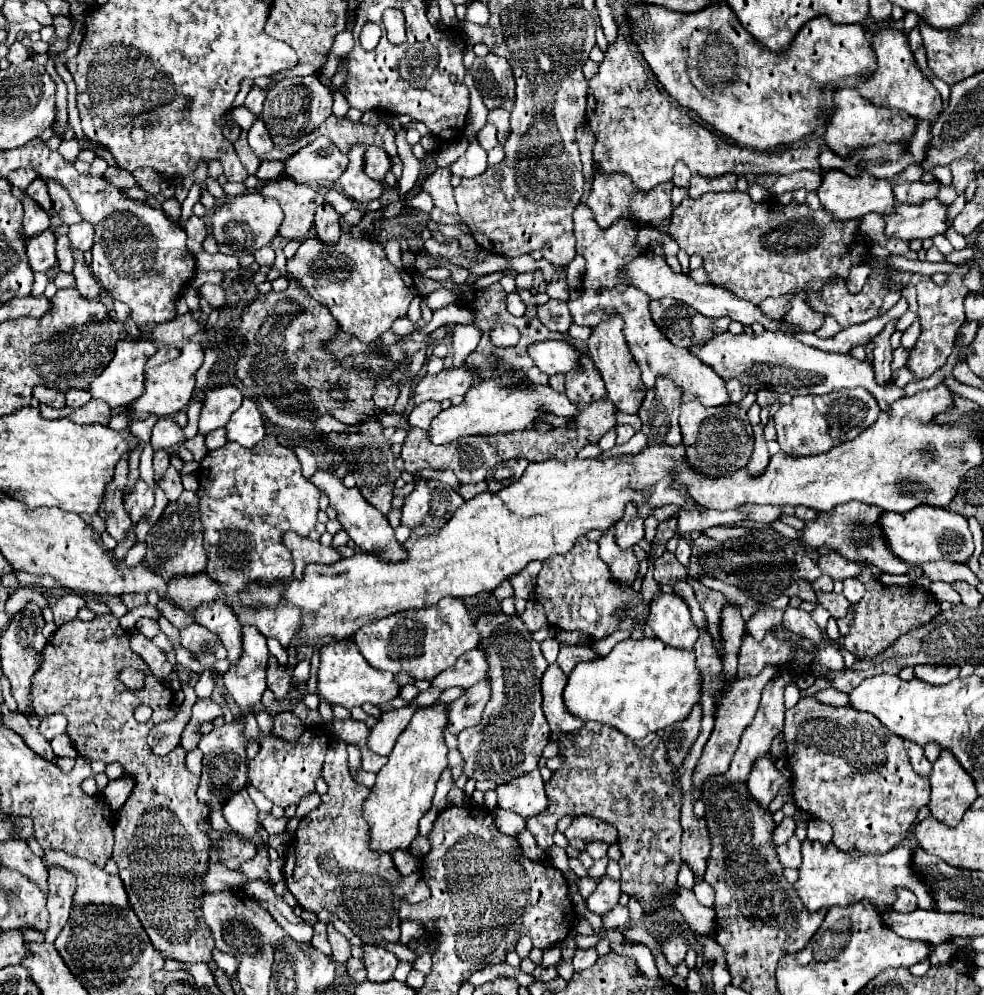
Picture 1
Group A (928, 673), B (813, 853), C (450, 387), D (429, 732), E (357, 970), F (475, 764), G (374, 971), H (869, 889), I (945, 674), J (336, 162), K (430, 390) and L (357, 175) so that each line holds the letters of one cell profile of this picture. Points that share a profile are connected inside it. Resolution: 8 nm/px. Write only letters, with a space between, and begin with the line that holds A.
A I
B H
C K
D
E
F
G
J
L

